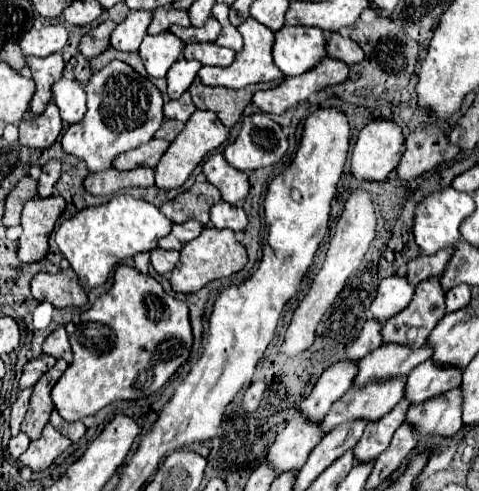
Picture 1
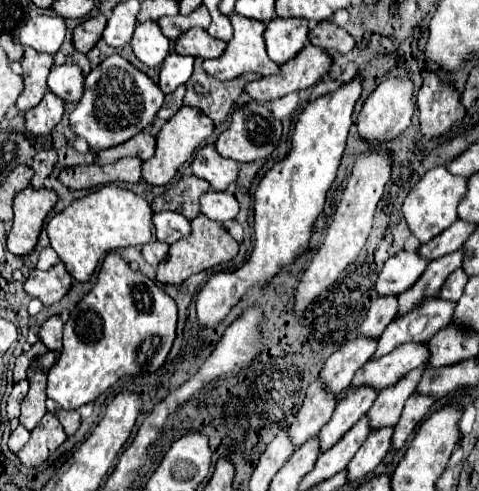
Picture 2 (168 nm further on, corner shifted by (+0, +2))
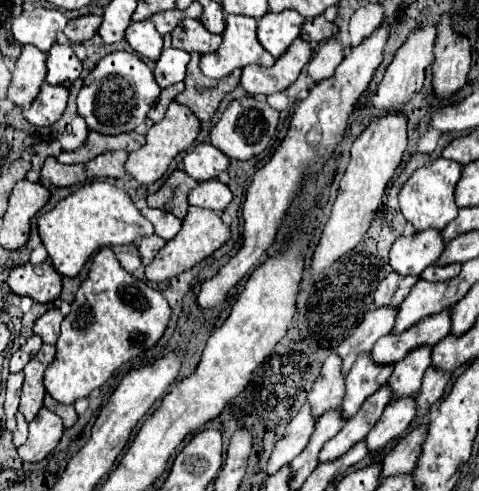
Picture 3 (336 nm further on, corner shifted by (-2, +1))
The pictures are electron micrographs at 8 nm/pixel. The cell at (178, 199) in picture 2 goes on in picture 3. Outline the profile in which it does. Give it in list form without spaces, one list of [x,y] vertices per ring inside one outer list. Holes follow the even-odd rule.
[[[175,170],[169,180],[165,182],[165,186],[155,194],[155,202],[169,210],[171,214],[175,214],[177,218],[185,218],[187,214],[187,208],[189,208],[189,192],[197,186],[199,182],[195,178],[191,178],[189,174],[181,172],[181,170]]]

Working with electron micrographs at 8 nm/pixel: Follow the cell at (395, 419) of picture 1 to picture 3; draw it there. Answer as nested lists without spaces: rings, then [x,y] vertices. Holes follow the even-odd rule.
[[[413,350],[411,354],[407,354],[407,358],[403,358],[403,362],[395,364],[393,374],[387,382],[393,392],[391,400],[397,402],[401,398],[417,396],[421,378],[429,368],[429,364],[431,364],[431,350]]]

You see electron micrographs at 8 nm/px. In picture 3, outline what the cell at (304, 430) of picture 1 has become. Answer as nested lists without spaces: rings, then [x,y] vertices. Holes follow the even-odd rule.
[[[329,354],[321,368],[321,376],[315,380],[311,392],[307,394],[307,402],[311,404],[311,416],[315,420],[339,406],[345,394],[343,382],[345,382],[345,376],[341,374],[339,356]]]

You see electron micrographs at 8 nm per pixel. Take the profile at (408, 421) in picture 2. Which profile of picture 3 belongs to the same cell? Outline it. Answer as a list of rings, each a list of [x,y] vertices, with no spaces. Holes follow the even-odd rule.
[[[431,366],[427,368],[425,376],[423,376],[423,384],[421,390],[415,398],[417,402],[417,418],[421,420],[423,416],[429,414],[429,408],[443,396],[445,384],[449,378],[443,378],[443,374],[439,374],[439,370],[431,370]]]

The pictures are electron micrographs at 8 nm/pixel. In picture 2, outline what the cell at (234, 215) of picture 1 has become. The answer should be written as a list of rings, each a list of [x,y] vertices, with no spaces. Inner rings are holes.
[[[209,189],[205,195],[201,195],[201,213],[211,217],[213,221],[227,221],[235,219],[239,213],[239,203],[229,191],[215,191]]]

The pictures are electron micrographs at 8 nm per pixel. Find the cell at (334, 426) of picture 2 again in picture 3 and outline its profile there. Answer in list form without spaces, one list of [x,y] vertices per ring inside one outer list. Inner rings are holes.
[[[369,354],[359,358],[359,362],[355,362],[351,372],[345,376],[347,392],[345,392],[345,398],[341,404],[343,420],[349,420],[351,416],[355,416],[357,410],[363,406],[363,402],[373,392],[377,392],[381,386],[387,384],[391,370],[393,370],[393,366],[375,366],[375,362],[371,362]]]

